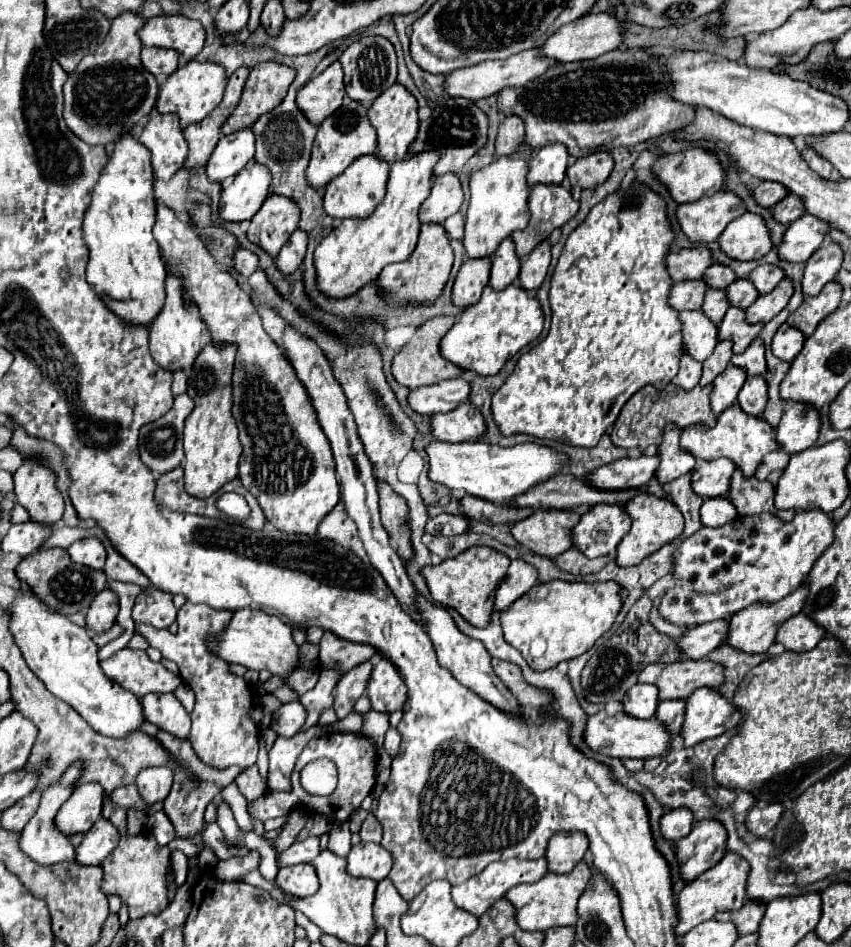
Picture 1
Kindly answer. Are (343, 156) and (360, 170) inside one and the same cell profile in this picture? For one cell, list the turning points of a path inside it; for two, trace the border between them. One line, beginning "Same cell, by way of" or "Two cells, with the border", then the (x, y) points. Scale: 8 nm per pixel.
Two cells, with the border (322, 190), (334, 178), (340, 177), (348, 169), (348, 166), (351, 166), (358, 158), (367, 155), (376, 155)

